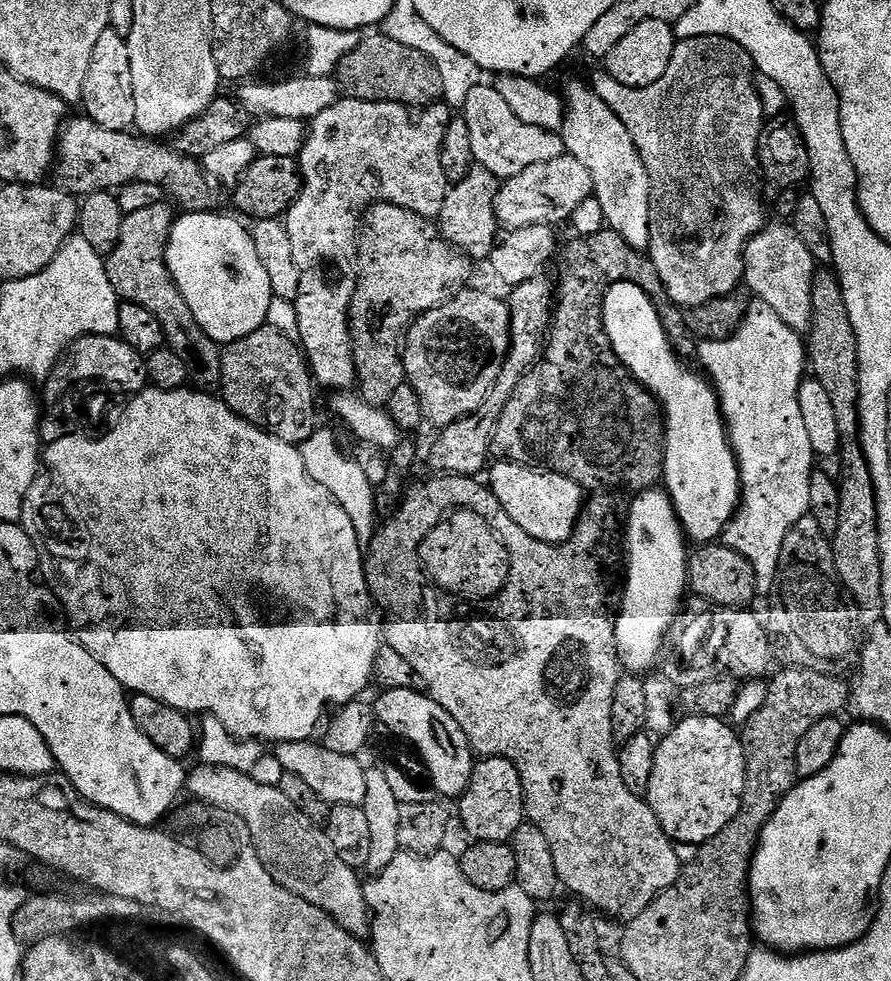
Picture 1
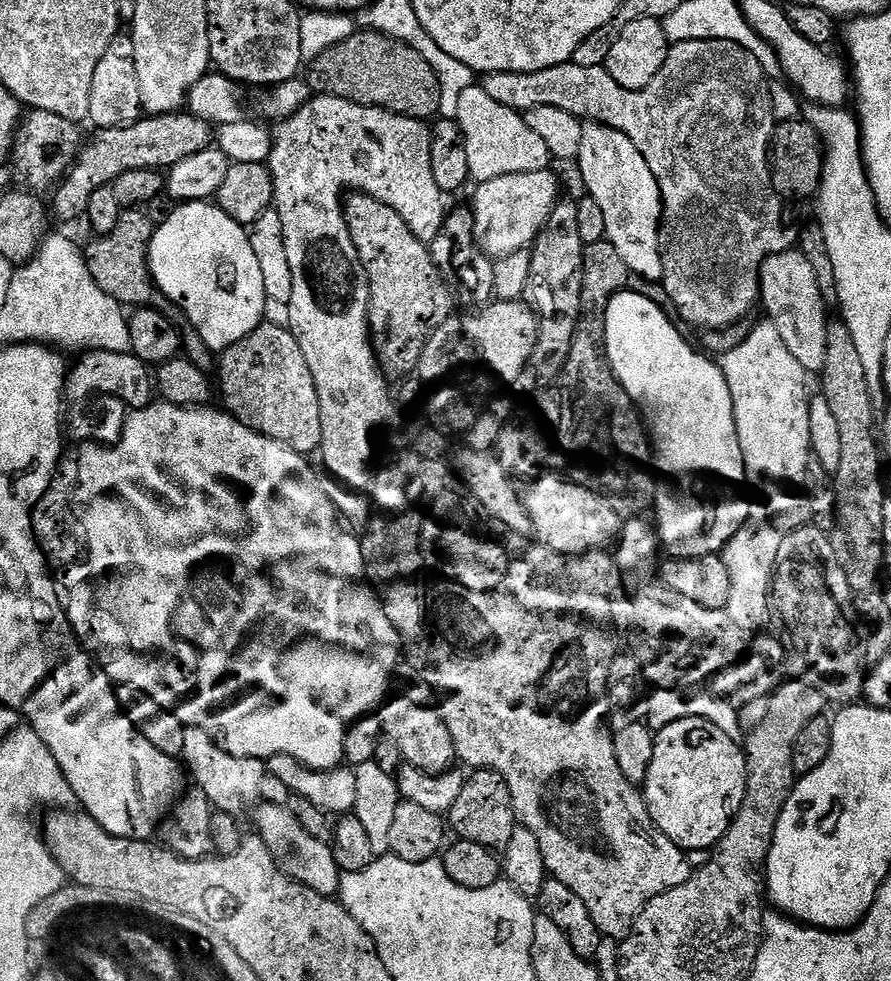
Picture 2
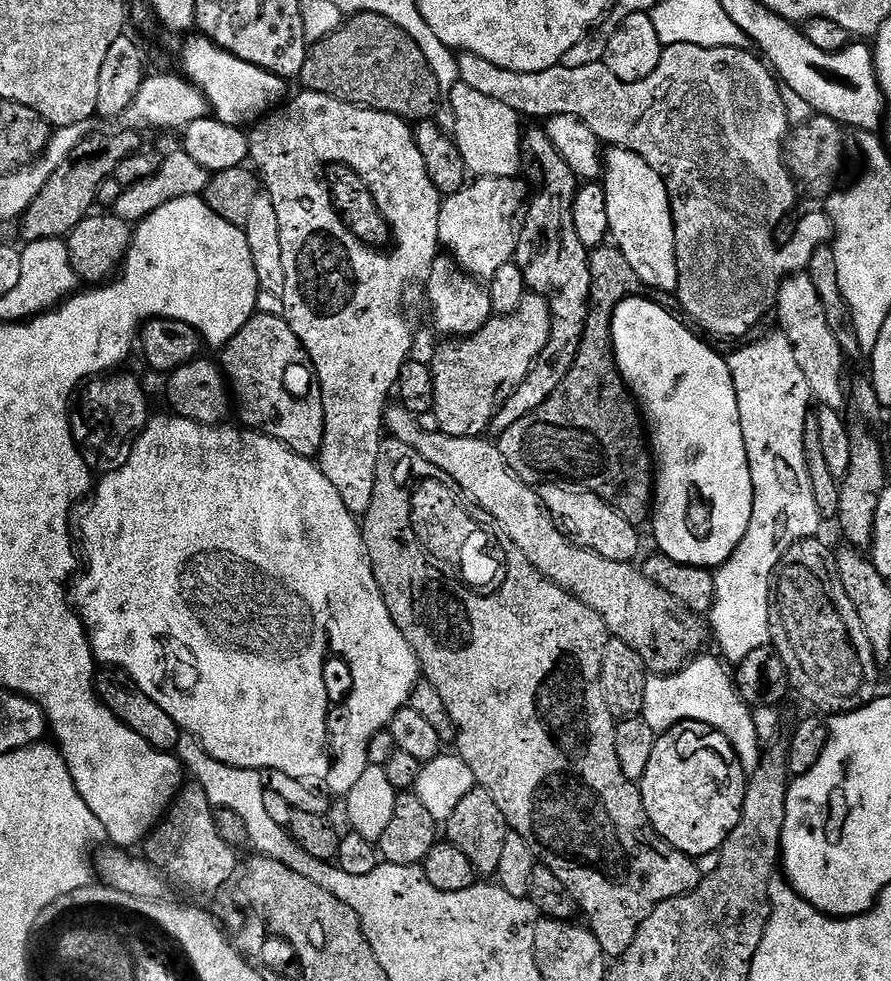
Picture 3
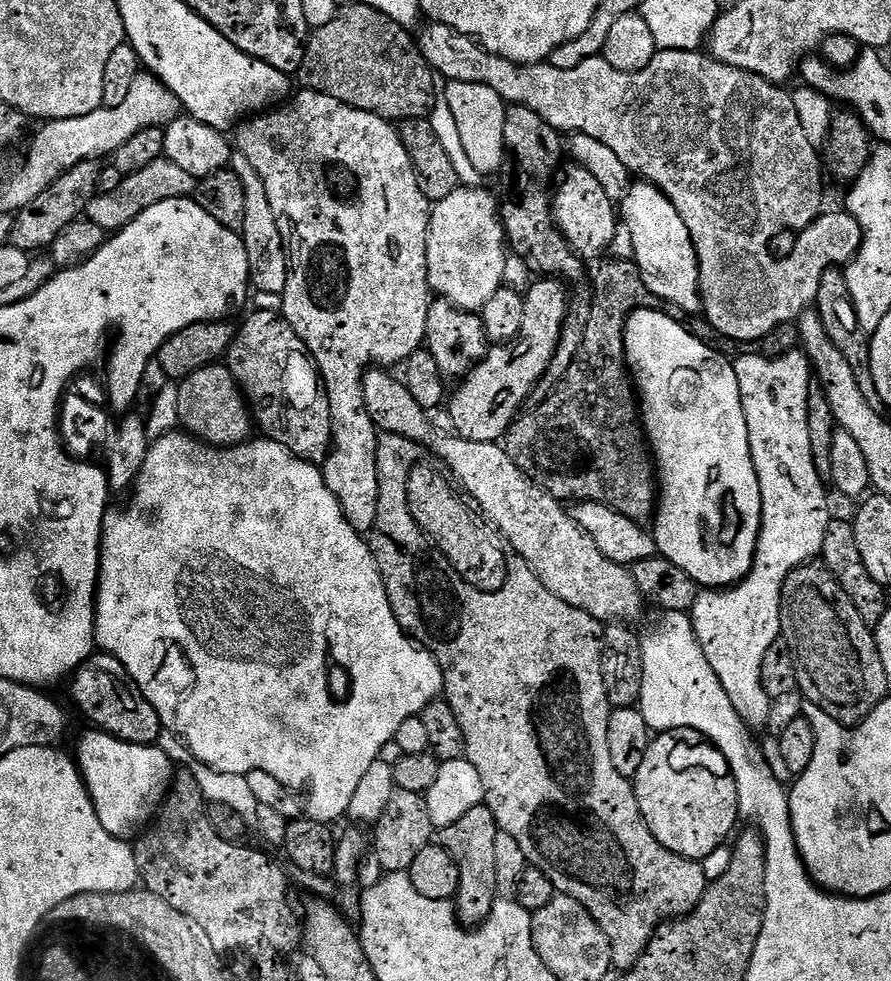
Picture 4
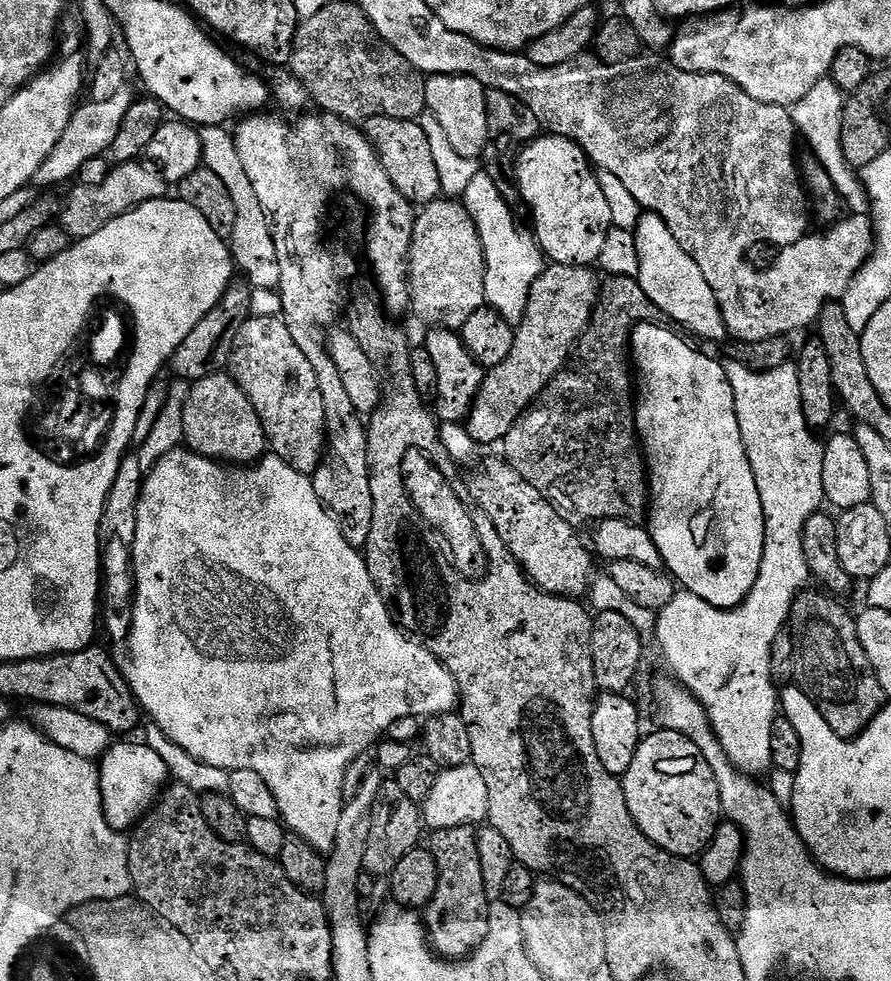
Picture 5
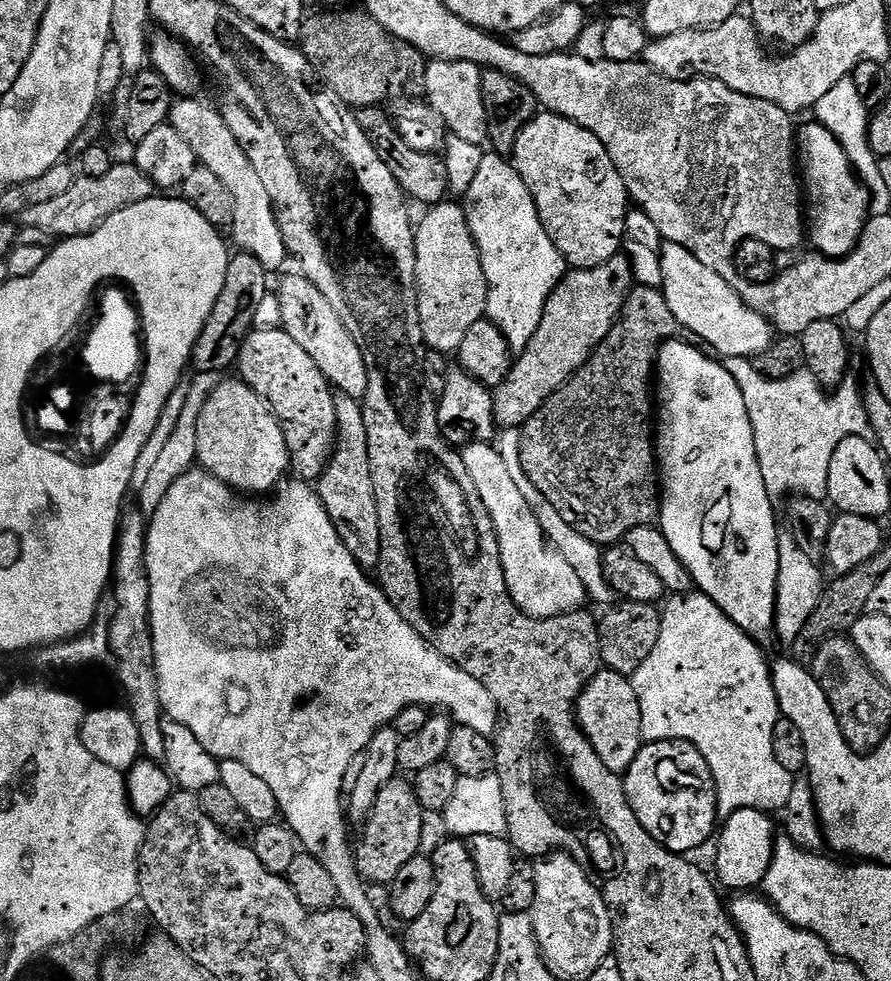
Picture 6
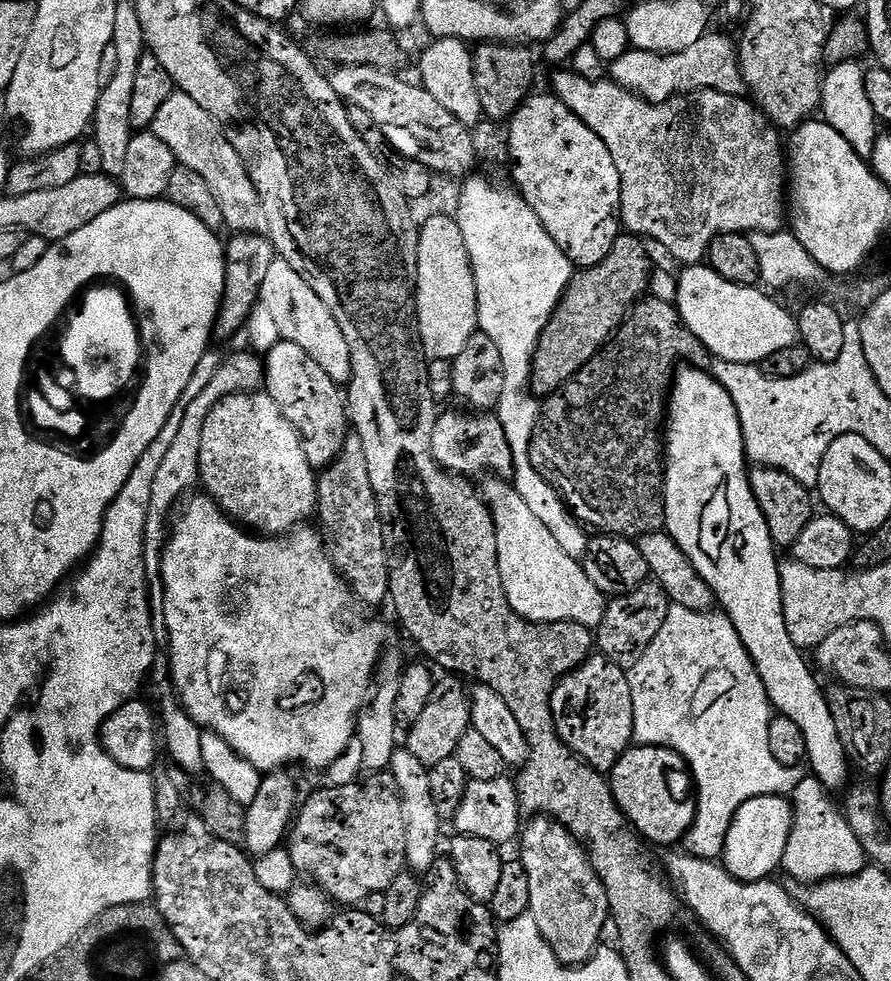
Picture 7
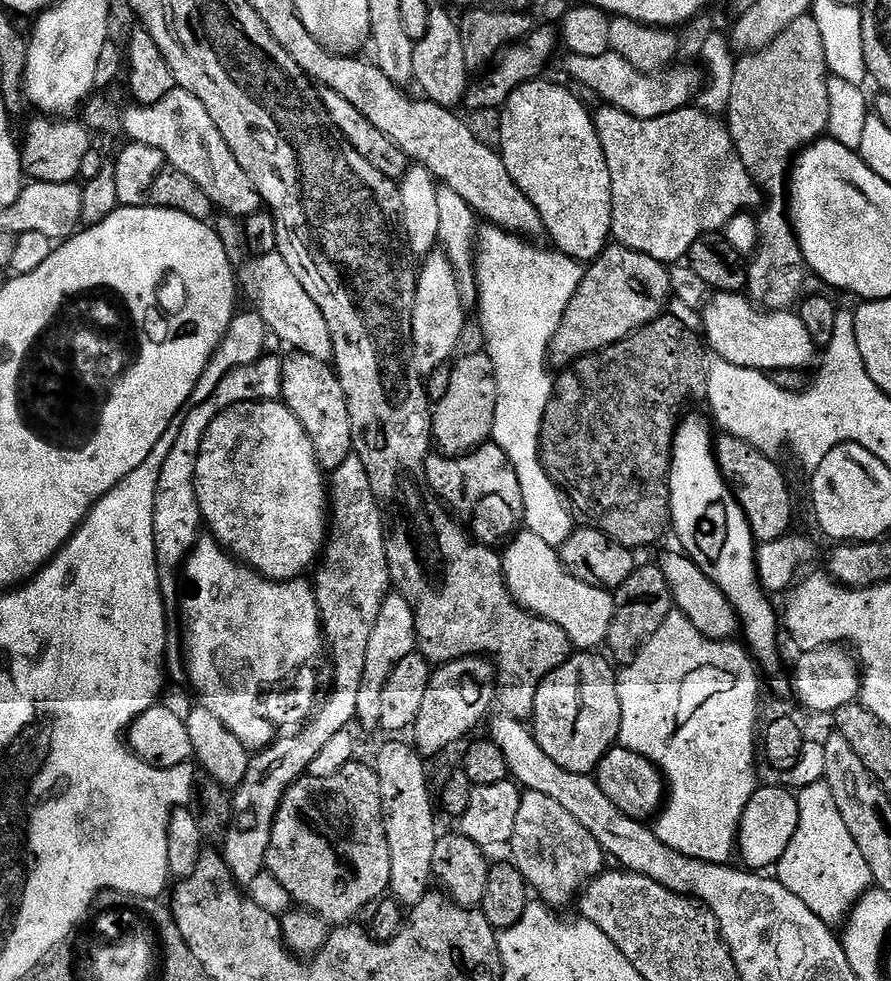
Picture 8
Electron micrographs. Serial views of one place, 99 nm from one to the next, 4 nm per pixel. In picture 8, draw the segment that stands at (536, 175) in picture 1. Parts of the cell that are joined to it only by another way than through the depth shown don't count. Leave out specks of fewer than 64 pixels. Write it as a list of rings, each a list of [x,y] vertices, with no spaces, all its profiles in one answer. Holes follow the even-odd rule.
[[[436,250],[423,264],[424,269],[419,269],[416,281],[410,341],[410,368],[420,378],[428,377],[438,366],[449,363],[457,355],[456,347],[464,336],[464,304],[460,301],[462,288],[451,262],[443,251]]]

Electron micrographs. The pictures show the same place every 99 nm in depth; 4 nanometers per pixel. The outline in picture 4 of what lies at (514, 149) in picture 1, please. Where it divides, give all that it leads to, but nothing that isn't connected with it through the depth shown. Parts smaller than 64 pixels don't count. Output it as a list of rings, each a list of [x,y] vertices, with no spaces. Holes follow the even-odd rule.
[[[449,80],[442,93],[442,100],[450,106],[454,114],[455,125],[458,126],[459,137],[462,138],[463,149],[470,158],[471,165],[483,174],[496,172],[506,164],[504,135],[506,134],[506,101],[498,94],[498,90],[490,90],[490,86],[478,82],[458,82]]]

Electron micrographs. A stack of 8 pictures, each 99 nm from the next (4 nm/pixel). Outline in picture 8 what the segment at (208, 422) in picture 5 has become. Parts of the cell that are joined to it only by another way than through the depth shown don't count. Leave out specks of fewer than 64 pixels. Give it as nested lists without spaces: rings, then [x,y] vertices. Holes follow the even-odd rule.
[[[255,400],[249,404],[233,404],[222,414],[218,414],[214,422],[210,422],[200,443],[200,455],[196,458],[196,497],[203,523],[212,539],[217,540],[220,547],[235,556],[240,563],[259,572],[265,580],[295,580],[303,577],[304,571],[317,563],[326,543],[326,476],[316,460],[314,446],[302,422],[298,422],[298,418],[294,418],[294,414],[280,400]]]

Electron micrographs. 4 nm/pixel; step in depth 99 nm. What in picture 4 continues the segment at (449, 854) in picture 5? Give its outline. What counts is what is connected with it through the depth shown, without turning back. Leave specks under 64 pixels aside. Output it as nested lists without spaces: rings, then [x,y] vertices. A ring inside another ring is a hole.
[[[486,806],[469,810],[466,814],[462,814],[462,818],[458,818],[458,822],[439,829],[438,843],[440,847],[452,855],[458,866],[460,881],[454,903],[456,919],[465,926],[472,926],[477,922],[484,921],[488,916],[488,911],[496,905],[498,877],[494,859],[494,842],[499,833],[500,827],[496,825],[494,814]]]

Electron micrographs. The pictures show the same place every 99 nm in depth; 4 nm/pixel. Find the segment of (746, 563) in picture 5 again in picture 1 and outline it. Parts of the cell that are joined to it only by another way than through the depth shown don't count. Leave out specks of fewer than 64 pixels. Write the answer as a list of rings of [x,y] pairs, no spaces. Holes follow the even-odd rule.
[[[618,282],[608,288],[604,296],[604,329],[612,339],[614,354],[623,362],[628,371],[643,388],[647,388],[657,400],[662,402],[664,413],[664,475],[663,487],[676,507],[676,517],[684,529],[689,541],[697,540],[703,546],[719,541],[724,535],[724,528],[733,516],[740,502],[740,466],[736,455],[732,452],[732,443],[728,441],[728,429],[724,427],[724,415],[720,412],[720,400],[711,383],[699,371],[691,372],[685,361],[672,350],[667,342],[661,344],[627,344],[624,340],[632,340],[636,332],[652,332],[656,340],[663,341],[664,321],[652,304],[652,299],[634,282]]]

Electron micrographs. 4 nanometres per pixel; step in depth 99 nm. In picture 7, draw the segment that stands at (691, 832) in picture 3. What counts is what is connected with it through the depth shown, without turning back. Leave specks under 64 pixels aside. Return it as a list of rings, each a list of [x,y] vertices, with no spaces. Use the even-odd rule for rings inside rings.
[[[641,744],[626,749],[612,768],[610,783],[616,804],[627,823],[649,845],[676,846],[679,840],[681,843],[687,837],[692,819],[696,816],[694,785],[692,773],[688,771],[688,761],[682,759],[673,748]]]

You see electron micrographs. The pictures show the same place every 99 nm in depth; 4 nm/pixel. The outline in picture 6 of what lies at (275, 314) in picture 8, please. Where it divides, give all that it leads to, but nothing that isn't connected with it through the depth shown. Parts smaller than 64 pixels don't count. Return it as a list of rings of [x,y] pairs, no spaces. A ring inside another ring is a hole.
[[[302,274],[288,276],[280,284],[280,320],[283,330],[314,358],[318,370],[327,378],[329,384],[339,395],[347,396],[349,401],[363,401],[368,385],[368,367],[366,358],[362,358],[362,350],[358,342],[346,330],[342,318],[338,318],[338,310],[322,298],[322,290],[314,286]]]

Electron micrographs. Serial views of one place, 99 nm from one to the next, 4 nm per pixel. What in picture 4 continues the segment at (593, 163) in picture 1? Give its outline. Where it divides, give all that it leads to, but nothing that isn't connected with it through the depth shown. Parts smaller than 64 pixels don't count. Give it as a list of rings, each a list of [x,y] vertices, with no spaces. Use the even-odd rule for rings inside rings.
[[[636,182],[629,187],[623,200],[619,201],[618,212],[622,217],[623,227],[624,224],[628,227],[628,236],[632,239],[631,255],[636,267],[640,269],[645,289],[684,312],[699,313],[700,271],[694,242],[690,238],[690,230],[686,230],[686,222],[682,222],[670,198],[666,198],[664,191],[654,184]]]

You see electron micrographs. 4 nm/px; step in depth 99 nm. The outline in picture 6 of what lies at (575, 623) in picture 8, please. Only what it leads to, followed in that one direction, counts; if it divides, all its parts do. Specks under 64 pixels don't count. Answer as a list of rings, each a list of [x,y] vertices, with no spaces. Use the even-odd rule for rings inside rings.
[[[473,442],[463,445],[461,452],[462,466],[469,480],[467,483],[476,487],[479,507],[490,510],[502,570],[513,602],[527,616],[561,616],[583,609],[589,597],[581,579],[574,574],[574,567],[566,562],[562,554],[550,547],[534,508],[526,502],[517,483],[510,478],[499,447],[488,442]]]

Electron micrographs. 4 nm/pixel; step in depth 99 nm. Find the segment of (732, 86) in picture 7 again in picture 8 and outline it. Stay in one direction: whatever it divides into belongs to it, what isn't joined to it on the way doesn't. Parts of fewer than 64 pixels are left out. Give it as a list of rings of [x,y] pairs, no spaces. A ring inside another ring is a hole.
[[[611,50],[597,56],[569,55],[567,59],[569,74],[582,87],[589,88],[596,96],[601,96],[605,105],[621,108],[626,114],[643,120],[662,118],[679,108],[689,107],[697,99],[702,87],[701,73],[699,76],[692,66],[672,66],[659,74],[649,74],[639,72],[637,68],[630,66],[630,62],[626,62],[626,58]]]

